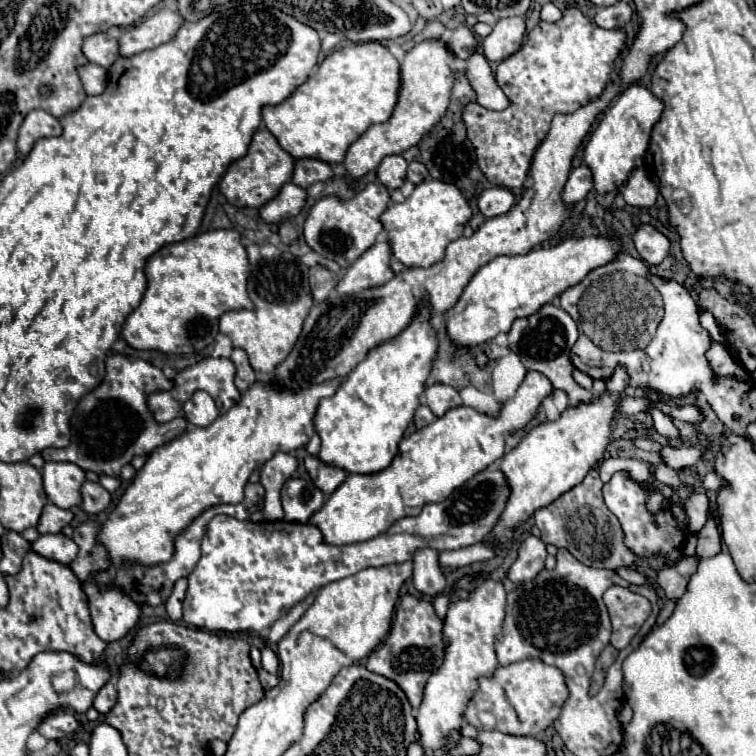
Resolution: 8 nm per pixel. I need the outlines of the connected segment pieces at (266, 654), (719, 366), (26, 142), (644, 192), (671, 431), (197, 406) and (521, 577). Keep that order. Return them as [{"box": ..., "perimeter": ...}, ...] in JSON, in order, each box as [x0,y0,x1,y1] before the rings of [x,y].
[{"box":[261,648,279,674],"perimeter":[[[271,648],[261,650],[261,660],[263,660],[263,668],[269,674],[277,674],[277,670],[279,670],[279,658],[277,658],[277,654]]]},{"box":[705,340,751,382],"perimeter":[[[711,340],[711,346],[709,346],[709,350],[707,350],[705,356],[707,356],[707,362],[709,362],[713,374],[737,378],[737,380],[743,380],[743,382],[751,382],[749,372],[745,372],[739,364],[735,364],[733,358],[729,356],[729,352],[719,342]]]},{"box":[17,110,63,156],"perimeter":[[[33,110],[25,116],[21,130],[19,130],[19,140],[17,140],[17,150],[25,156],[31,152],[33,144],[39,138],[49,138],[49,136],[59,136],[63,132],[61,124],[57,118],[43,110]]]},{"box":[623,168,659,208],"perimeter":[[[635,168],[623,187],[623,198],[629,206],[647,208],[655,204],[657,192],[659,192],[657,186],[647,178],[647,174],[641,168]]]},{"box":[649,408,680,440],"perimeter":[[[651,408],[649,413],[652,416],[654,427],[657,432],[670,440],[680,437],[680,433],[673,423],[673,420],[668,416],[665,416],[660,410]]]},{"box":[183,390,219,426],"perimeter":[[[199,390],[185,402],[183,416],[187,418],[187,422],[191,422],[195,426],[209,426],[219,416],[219,410],[217,410],[213,398],[207,392]]]},{"box":[507,536,547,584],"perimeter":[[[527,536],[519,546],[517,558],[511,564],[507,578],[515,584],[517,582],[529,582],[531,578],[535,578],[535,574],[539,570],[543,570],[545,558],[547,558],[547,550],[545,550],[545,544],[541,542],[541,538]]]}]

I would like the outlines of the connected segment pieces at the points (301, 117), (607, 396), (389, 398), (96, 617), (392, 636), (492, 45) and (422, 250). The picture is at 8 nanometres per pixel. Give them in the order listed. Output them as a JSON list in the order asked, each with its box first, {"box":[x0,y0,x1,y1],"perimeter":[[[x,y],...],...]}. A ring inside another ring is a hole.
[{"box":[263,42,401,164],"perimeter":[[[367,42],[367,44],[351,44],[339,50],[333,50],[307,78],[305,84],[301,84],[287,100],[283,100],[279,106],[267,106],[263,108],[263,122],[269,128],[269,132],[277,138],[279,146],[287,150],[293,158],[315,158],[329,164],[343,162],[349,146],[373,124],[387,122],[393,114],[393,108],[397,104],[401,86],[399,76],[399,62],[397,58],[379,42]]]},{"box":[491,366,629,540],"perimeter":[[[617,366],[611,378],[605,380],[605,392],[601,392],[593,402],[569,406],[557,420],[535,426],[525,434],[517,448],[505,454],[501,470],[507,474],[507,482],[511,482],[511,502],[507,502],[499,530],[491,534],[495,540],[509,540],[515,524],[527,520],[535,510],[551,504],[555,498],[577,486],[585,474],[603,460],[611,442],[611,422],[619,412],[619,400],[625,396],[627,386],[629,374],[623,366]]]},{"box":[315,296,437,474],"perimeter":[[[423,296],[413,320],[407,328],[399,332],[399,336],[381,342],[347,374],[347,380],[339,384],[335,394],[329,400],[321,400],[315,414],[315,430],[321,436],[321,452],[319,458],[323,462],[331,462],[333,466],[343,468],[345,472],[355,474],[375,474],[385,470],[397,454],[403,432],[413,420],[415,410],[419,408],[419,396],[425,390],[425,380],[429,378],[431,364],[437,356],[437,336],[435,326],[431,324],[431,306],[429,298]]]},{"box":[83,584,141,642],"perimeter":[[[83,584],[89,598],[89,610],[95,632],[105,642],[115,642],[133,630],[139,622],[141,608],[121,590],[97,590],[95,584]]]},{"box":[365,594,443,708],"perimeter":[[[407,594],[395,612],[395,620],[387,640],[369,654],[365,664],[367,670],[397,682],[407,694],[411,706],[417,708],[419,702],[423,700],[423,686],[427,684],[429,674],[435,672],[435,666],[439,666],[439,658],[443,656],[441,628],[443,628],[443,620],[437,618],[431,602]]]},{"box":[483,16,525,60],"perimeter":[[[511,16],[503,18],[495,24],[493,32],[483,40],[483,52],[487,60],[505,60],[513,52],[517,52],[523,44],[525,36],[525,18],[523,16]]]},{"box":[381,180,471,266],"perimeter":[[[425,180],[415,186],[409,198],[401,204],[391,204],[383,216],[381,224],[389,234],[391,250],[397,260],[405,266],[431,266],[445,258],[445,248],[451,240],[463,236],[465,224],[471,220],[471,206],[463,192],[449,182]]]}]

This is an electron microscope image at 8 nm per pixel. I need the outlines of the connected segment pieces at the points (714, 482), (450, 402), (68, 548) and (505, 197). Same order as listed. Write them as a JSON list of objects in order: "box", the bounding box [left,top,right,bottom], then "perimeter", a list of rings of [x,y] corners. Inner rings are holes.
[{"box":[701,472,723,492],"perimeter":[[[715,472],[711,474],[707,474],[705,478],[703,478],[703,484],[701,484],[703,488],[705,488],[705,492],[715,492],[715,490],[719,490],[719,486],[723,486],[723,478],[719,478]]]},{"box":[425,384,461,418],"perimeter":[[[435,384],[435,386],[429,386],[425,390],[425,396],[427,396],[427,406],[431,408],[431,412],[439,418],[443,416],[445,412],[461,406],[461,396],[455,388],[451,386],[443,386],[443,384]]]},{"box":[31,534,79,564],"perimeter":[[[43,534],[31,546],[37,554],[61,564],[71,564],[79,550],[73,538],[67,538],[65,534]]]},{"box":[479,186,515,218],"perimeter":[[[501,186],[485,190],[479,198],[479,210],[487,218],[507,214],[513,208],[513,204],[515,204],[515,194],[509,188],[501,188]]]}]

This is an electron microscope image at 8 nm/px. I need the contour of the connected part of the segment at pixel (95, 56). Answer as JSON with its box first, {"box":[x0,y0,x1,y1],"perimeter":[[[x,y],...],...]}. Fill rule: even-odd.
{"box":[83,32,119,70],"perimeter":[[[105,32],[93,34],[83,42],[83,54],[87,56],[89,62],[109,70],[113,62],[119,58],[119,40],[111,38]]]}

